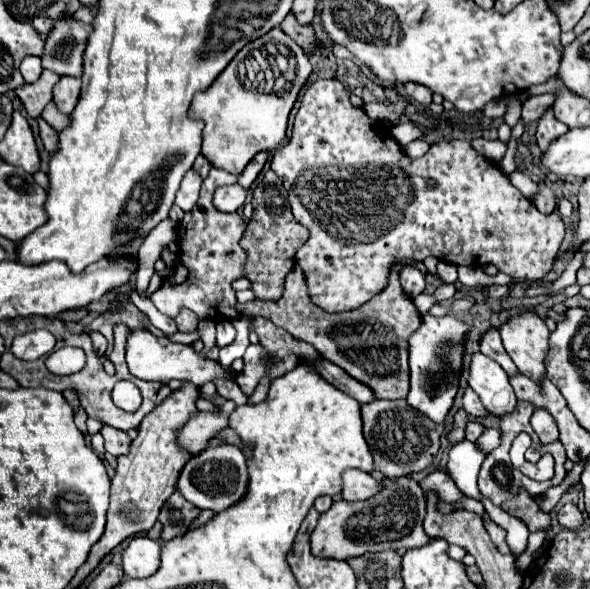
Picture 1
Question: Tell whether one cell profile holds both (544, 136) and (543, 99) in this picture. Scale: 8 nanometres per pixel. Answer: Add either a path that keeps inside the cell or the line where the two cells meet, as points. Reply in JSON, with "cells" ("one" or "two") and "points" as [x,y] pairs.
{"cells":"two","points":[[535,125],[537,121],[540,119],[540,116],[542,116],[542,114],[549,107],[553,107]]}

